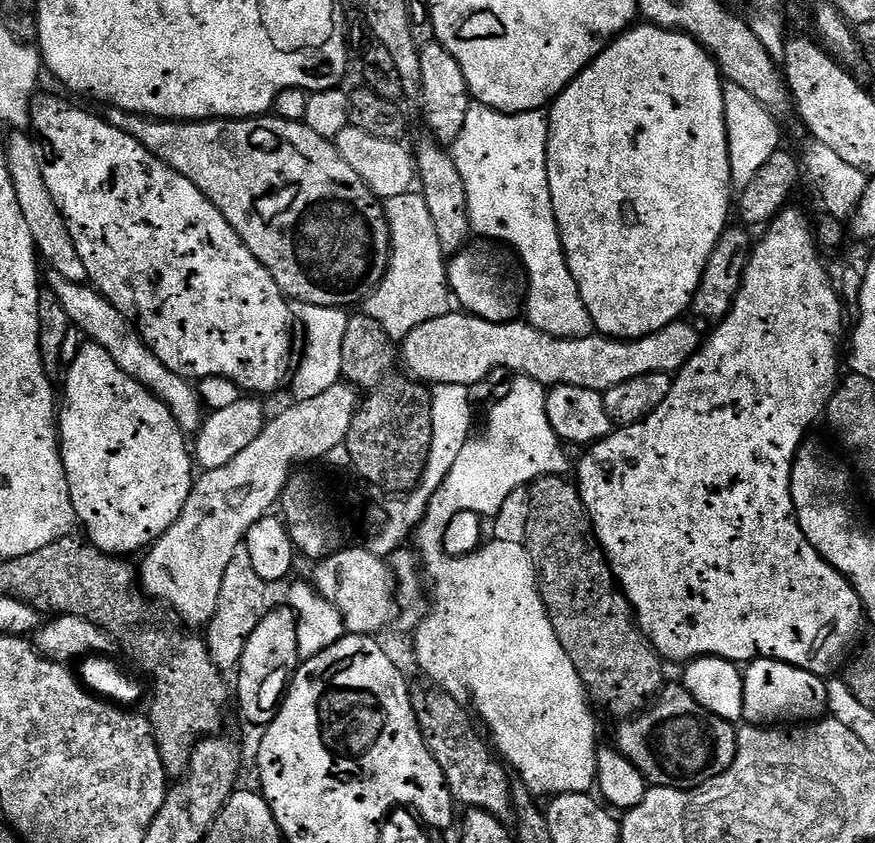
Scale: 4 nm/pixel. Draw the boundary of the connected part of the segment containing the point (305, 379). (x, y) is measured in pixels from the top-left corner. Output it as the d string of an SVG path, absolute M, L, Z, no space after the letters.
M301 300L291 301L290 307L293 321L304 327L304 357L301 358L297 368L295 365L290 376L293 397L296 400L318 398L318 394L326 394L326 390L330 390L330 386L341 383L344 375L342 370L342 338L348 325L349 313L343 308L314 306L313 304L304 304Z

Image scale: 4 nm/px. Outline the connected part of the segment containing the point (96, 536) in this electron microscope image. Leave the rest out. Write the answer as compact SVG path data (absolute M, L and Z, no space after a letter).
M91 342L81 343L74 362L67 365L66 372L68 372L68 377L64 380L62 407L58 412L58 439L60 457L66 470L66 478L70 486L70 498L76 511L77 521L81 525L84 523L84 528L88 531L86 533L87 539L98 550L111 556L132 558L135 552L141 551L140 553L143 553L151 548L156 541L162 538L162 534L166 534L166 530L170 530L170 526L174 526L178 514L182 514L182 506L186 506L186 498L190 498L194 483L194 475L192 476L194 456L190 451L189 441L188 444L184 441L187 440L186 434L178 426L174 414L170 414L168 407L153 392L146 390L146 386L142 386L137 380L130 378L130 374L123 372L118 366L118 362L114 362L114 358L110 358L110 354L106 354L106 350L102 350L102 346Z

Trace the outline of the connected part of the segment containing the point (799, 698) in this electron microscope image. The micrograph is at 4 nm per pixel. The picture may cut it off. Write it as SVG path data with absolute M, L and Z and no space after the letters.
M753 660L743 669L742 710L752 726L776 726L781 722L812 722L828 709L828 685L825 677L802 670L781 660Z

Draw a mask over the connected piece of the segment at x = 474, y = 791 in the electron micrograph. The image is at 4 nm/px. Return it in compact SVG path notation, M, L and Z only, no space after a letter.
M413 691L412 705L420 733L424 735L424 741L434 762L438 762L438 766L442 770L452 800L455 803L465 804L465 809L468 810L489 812L491 816L501 818L511 817L514 809L510 779L508 780L509 771L494 755L489 741L487 739L480 740L475 726L472 725L473 717L470 715L469 709L448 692L431 691Z

